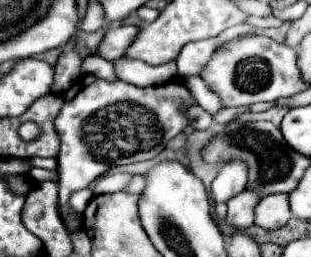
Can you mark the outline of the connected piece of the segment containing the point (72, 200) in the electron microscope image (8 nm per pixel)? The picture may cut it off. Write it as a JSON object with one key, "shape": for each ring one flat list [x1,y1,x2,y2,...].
{"shape":[[83,189,83,191,75,191,75,193,71,193,71,197,69,197,69,205,71,205,71,207,73,207,75,211,77,211,77,213,83,213,91,197,93,197,91,189]]}

